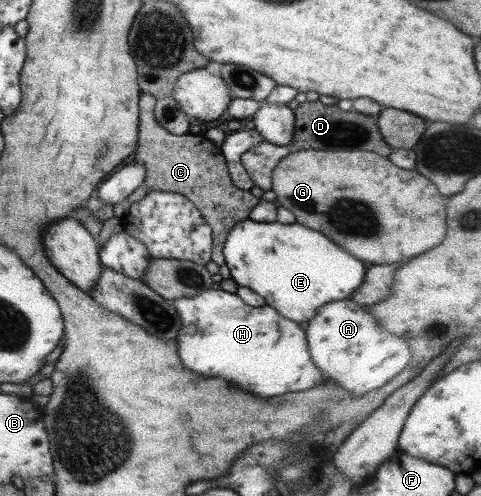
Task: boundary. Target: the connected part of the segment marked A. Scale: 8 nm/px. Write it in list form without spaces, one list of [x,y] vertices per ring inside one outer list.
[[[348,299],[334,301],[316,310],[305,330],[312,363],[329,381],[345,389],[350,397],[360,397],[382,387],[410,361],[410,351],[404,338],[382,329],[370,314],[368,306]]]

